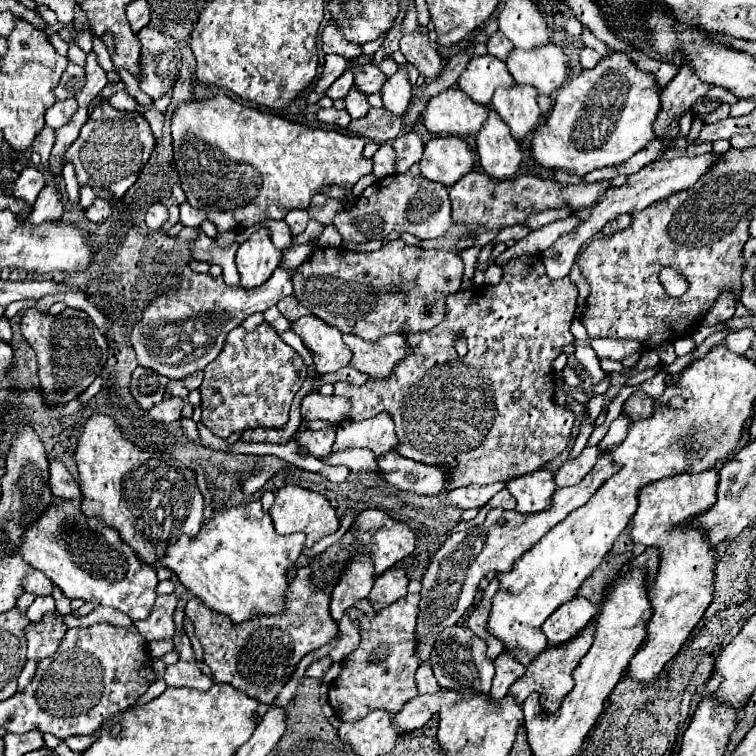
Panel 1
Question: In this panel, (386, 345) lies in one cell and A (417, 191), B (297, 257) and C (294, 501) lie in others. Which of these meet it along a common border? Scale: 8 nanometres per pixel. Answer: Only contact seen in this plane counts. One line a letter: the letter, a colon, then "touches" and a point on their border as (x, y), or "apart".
A: apart
B: apart
C: apart

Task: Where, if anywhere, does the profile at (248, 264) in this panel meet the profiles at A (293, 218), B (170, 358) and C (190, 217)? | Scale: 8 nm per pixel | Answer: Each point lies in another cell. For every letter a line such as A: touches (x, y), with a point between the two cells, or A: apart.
A: apart
B: touches (259, 284)
C: apart

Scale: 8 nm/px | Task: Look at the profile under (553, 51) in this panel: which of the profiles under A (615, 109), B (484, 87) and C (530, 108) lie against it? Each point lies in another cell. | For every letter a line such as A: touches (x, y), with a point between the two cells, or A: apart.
A: touches (562, 85)
B: touches (509, 72)
C: touches (528, 84)

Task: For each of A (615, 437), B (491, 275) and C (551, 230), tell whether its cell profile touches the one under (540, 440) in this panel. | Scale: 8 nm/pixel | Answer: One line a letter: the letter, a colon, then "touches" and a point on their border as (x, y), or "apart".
A: apart
B: touches (500, 279)
C: touches (520, 256)

